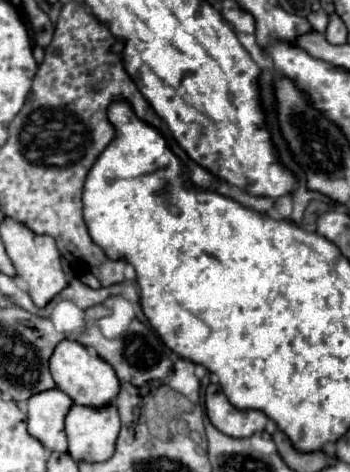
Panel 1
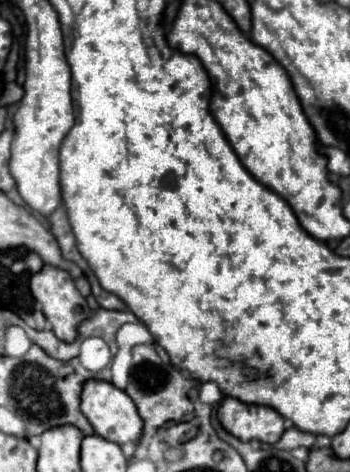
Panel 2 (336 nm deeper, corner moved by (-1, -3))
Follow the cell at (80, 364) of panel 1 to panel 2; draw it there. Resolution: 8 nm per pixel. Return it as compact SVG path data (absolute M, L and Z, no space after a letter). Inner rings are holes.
M96 378L86 380L82 384L80 400L82 400L80 402L82 414L88 418L94 432L100 434L102 438L122 446L126 442L136 442L142 436L142 418L138 416L134 400L130 400L130 396L124 390L116 388L114 384L106 382L106 380L96 380Z

